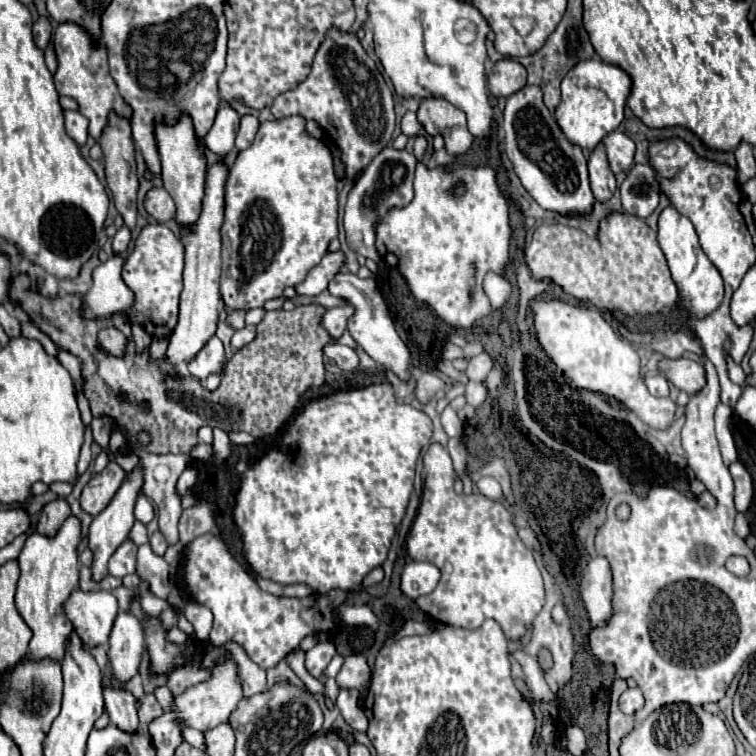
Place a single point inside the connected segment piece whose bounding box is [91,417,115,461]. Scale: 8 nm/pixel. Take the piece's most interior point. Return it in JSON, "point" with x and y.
{"point":[101,430]}

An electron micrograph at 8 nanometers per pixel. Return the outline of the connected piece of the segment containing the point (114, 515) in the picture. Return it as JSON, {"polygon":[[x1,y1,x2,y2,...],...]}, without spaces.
{"polygon":[[135,467,133,475,125,479,125,483,119,487,119,491,115,493,115,497,111,499,111,503,93,519,91,527,89,527,89,549,93,551,93,563,91,563,91,573,93,573,93,581,101,581,107,577,107,561,109,557,115,553,115,549,127,539,133,523,135,523,135,515,133,515,133,507,137,501,137,495,141,491,141,469]]}

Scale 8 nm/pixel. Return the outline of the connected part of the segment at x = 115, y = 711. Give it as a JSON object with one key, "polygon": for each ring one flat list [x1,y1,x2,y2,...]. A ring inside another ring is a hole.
{"polygon":[[105,689,103,697,105,697,105,709,115,727,127,733,139,731,135,697,131,693,127,693,125,689]]}

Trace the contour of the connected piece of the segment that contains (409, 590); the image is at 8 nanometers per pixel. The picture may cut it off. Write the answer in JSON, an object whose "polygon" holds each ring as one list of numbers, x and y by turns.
{"polygon":[[411,561,403,567,401,591,411,599,417,599,421,595,429,595,437,587,439,577,441,577,441,573,433,563]]}

